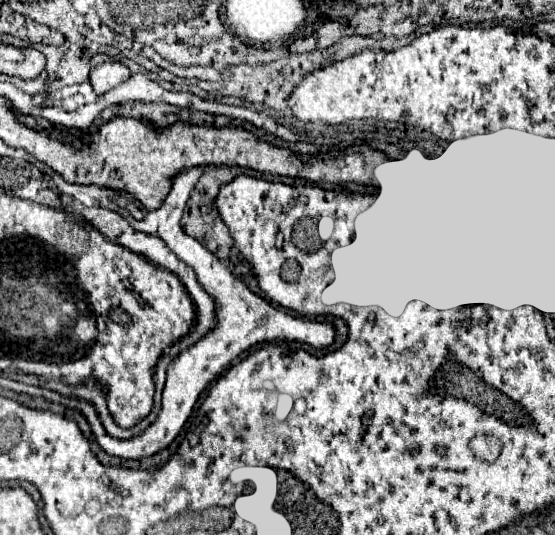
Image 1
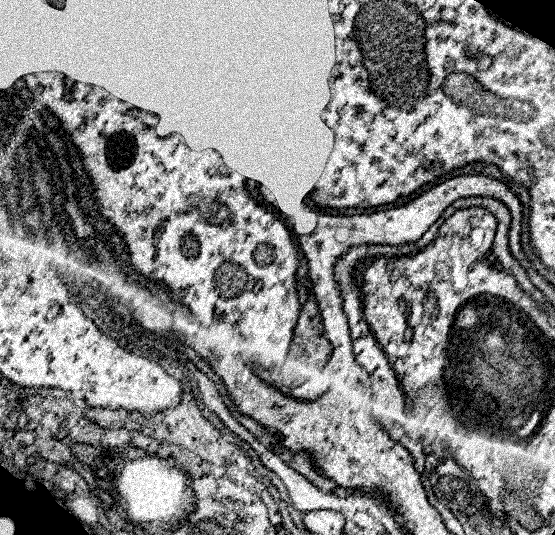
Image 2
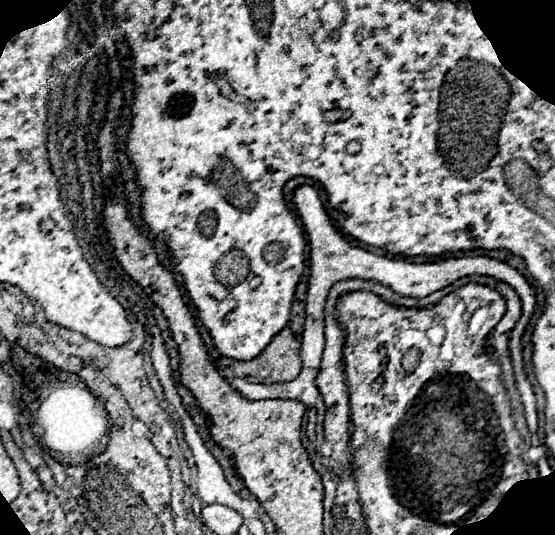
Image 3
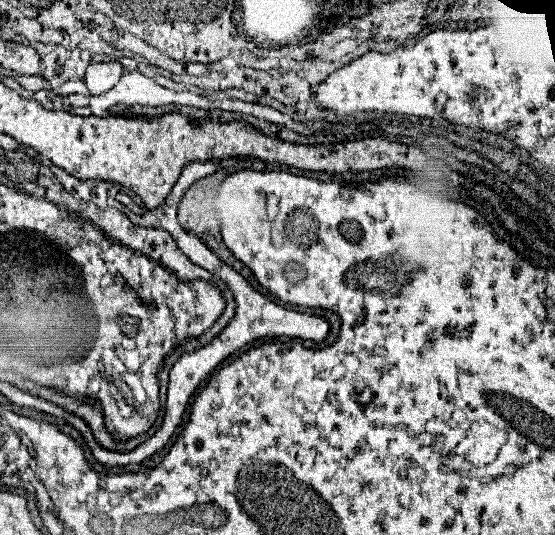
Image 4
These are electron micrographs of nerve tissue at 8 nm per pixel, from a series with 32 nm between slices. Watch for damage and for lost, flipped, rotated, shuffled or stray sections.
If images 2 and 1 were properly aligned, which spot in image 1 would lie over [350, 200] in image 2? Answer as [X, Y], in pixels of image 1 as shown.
[247, 365]

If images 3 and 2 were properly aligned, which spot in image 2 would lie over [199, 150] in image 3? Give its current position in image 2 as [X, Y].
[155, 186]

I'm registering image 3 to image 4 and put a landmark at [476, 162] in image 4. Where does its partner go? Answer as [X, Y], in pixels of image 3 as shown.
[77, 166]

